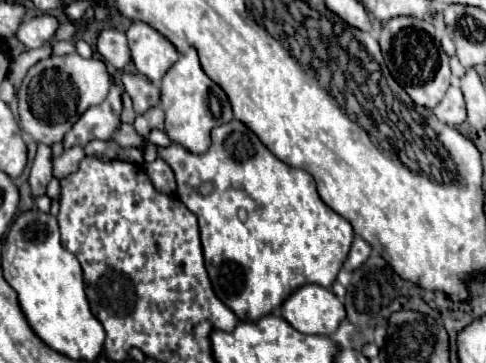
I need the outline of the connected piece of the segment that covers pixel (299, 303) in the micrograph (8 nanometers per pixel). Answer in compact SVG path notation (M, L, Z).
M307 284L297 288L279 308L281 316L303 334L329 336L345 318L345 308L337 296L323 286Z

